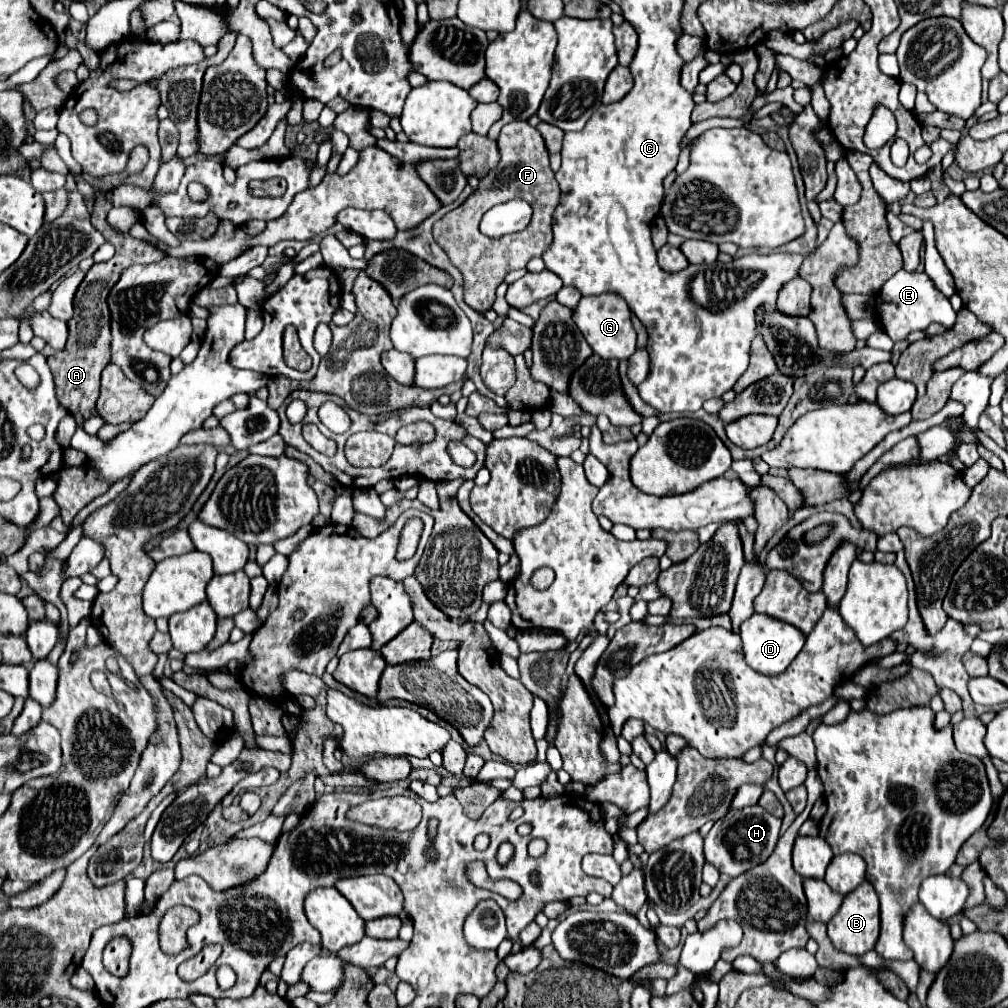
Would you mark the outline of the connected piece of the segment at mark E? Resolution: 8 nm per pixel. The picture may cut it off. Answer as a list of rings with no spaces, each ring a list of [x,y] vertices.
[[[904,269],[895,273],[887,283],[883,283],[883,287],[875,297],[875,309],[877,309],[879,325],[883,325],[883,331],[893,341],[903,341],[911,331],[927,329],[929,323],[933,321],[943,323],[949,329],[957,317],[949,299],[935,289],[935,285],[931,283],[931,279],[925,272],[907,272]]]

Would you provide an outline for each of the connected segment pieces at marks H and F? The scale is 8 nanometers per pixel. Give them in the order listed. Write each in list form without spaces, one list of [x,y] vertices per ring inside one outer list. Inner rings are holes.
[[[759,805],[733,809],[723,819],[719,819],[711,827],[709,835],[705,837],[705,859],[713,863],[721,873],[729,877],[737,877],[747,869],[767,861],[767,857],[773,853],[777,845],[779,827],[781,827],[781,819],[773,817]]]
[[[513,121],[501,129],[497,139],[501,161],[491,169],[481,181],[479,187],[467,197],[463,205],[449,211],[433,225],[433,237],[441,249],[449,255],[451,263],[461,271],[465,279],[465,303],[477,313],[485,313],[493,307],[495,289],[513,269],[523,269],[529,259],[541,257],[543,251],[551,245],[551,217],[559,205],[559,185],[549,167],[549,153],[545,149],[543,137],[527,121]],[[509,199],[523,199],[533,207],[531,223],[511,235],[491,239],[479,231],[481,217],[497,203]]]

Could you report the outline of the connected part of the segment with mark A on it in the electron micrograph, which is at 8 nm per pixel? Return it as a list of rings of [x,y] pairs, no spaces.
[[[97,195],[95,205],[93,205],[93,213],[91,213],[91,223],[97,231],[101,231],[105,235],[105,239],[117,249],[113,259],[93,265],[77,295],[75,295],[75,315],[73,319],[67,323],[69,325],[69,341],[67,347],[61,353],[55,353],[53,357],[47,359],[53,379],[55,379],[55,393],[57,393],[57,401],[71,413],[83,413],[85,419],[95,417],[97,409],[95,409],[95,401],[99,397],[99,379],[101,379],[101,371],[105,369],[105,365],[109,363],[111,357],[111,333],[109,333],[109,307],[107,307],[107,295],[111,291],[111,287],[117,283],[119,273],[135,263],[155,263],[161,261],[165,257],[165,253],[155,247],[153,243],[141,241],[131,237],[129,233],[119,233],[115,231],[109,223],[107,223],[107,213],[111,209],[111,201],[105,195]]]

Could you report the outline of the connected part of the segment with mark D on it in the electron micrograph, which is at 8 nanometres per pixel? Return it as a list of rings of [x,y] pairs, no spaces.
[[[755,613],[741,625],[741,641],[743,641],[743,655],[749,667],[753,667],[763,675],[781,675],[801,651],[805,635],[799,633],[799,629],[795,629],[793,625],[787,625],[785,621],[775,621],[775,617]]]

